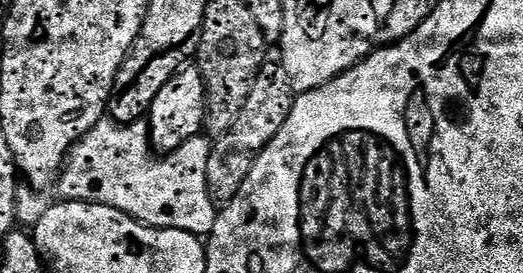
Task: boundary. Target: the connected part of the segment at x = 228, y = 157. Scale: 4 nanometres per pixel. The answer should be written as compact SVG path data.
M267 62L259 68L252 82L252 90L248 94L248 102L244 102L244 110L236 118L236 122L223 136L213 141L208 158L208 194L215 205L224 206L244 186L244 178L252 170L256 158L280 134L280 126L288 122L288 114L292 110L295 98L292 82L288 82L288 70L280 62Z

